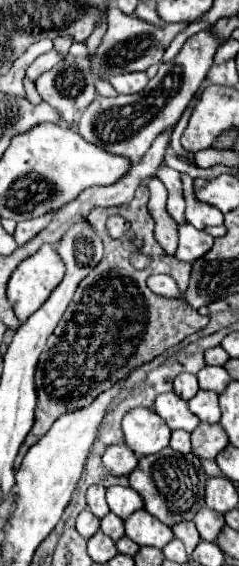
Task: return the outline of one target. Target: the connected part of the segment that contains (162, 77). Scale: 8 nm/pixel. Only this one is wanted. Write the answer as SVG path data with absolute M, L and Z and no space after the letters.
M201 31L189 37L173 61L159 65L157 75L143 91L133 95L117 95L111 99L95 97L79 119L79 135L97 147L131 159L131 163L139 161L151 147L153 139L179 121L179 117L199 91L203 79L207 77L215 51L217 39L211 35L211 31Z

